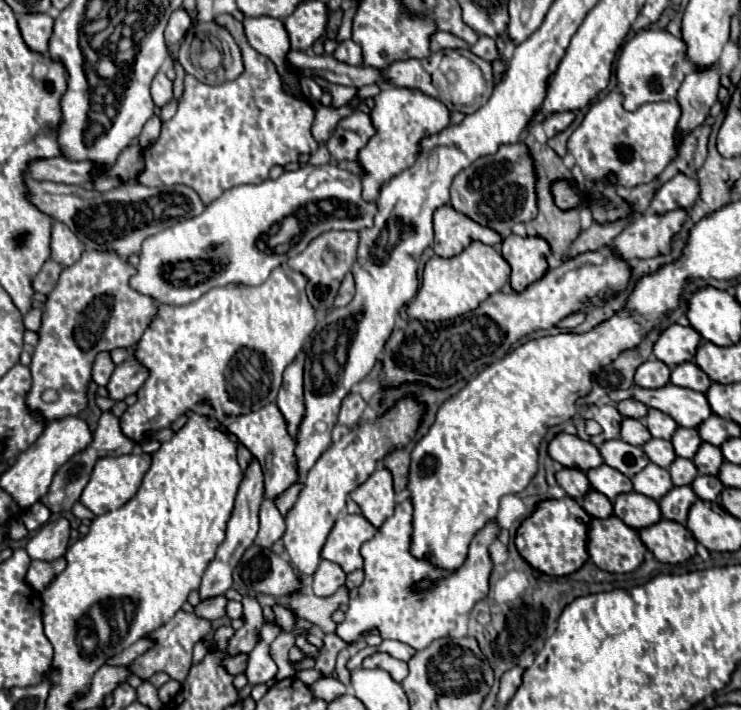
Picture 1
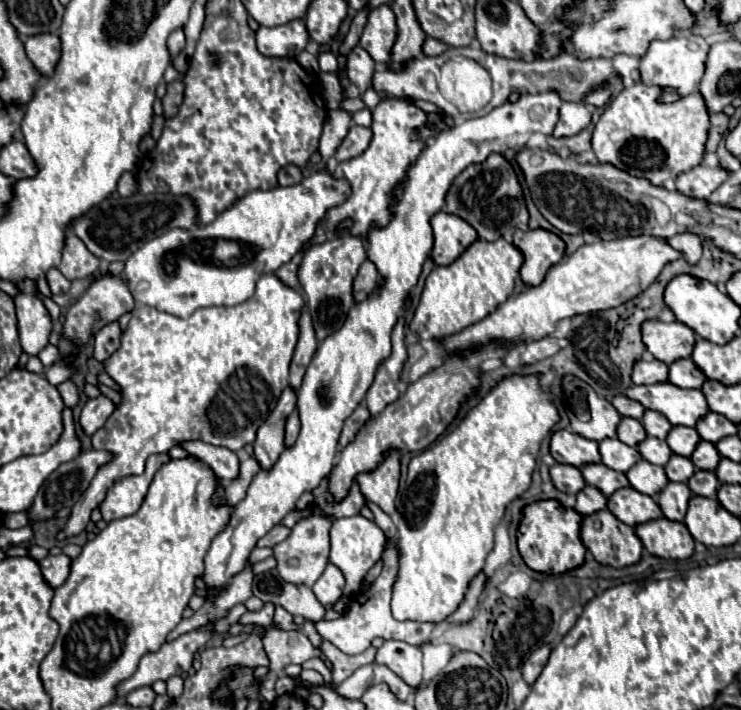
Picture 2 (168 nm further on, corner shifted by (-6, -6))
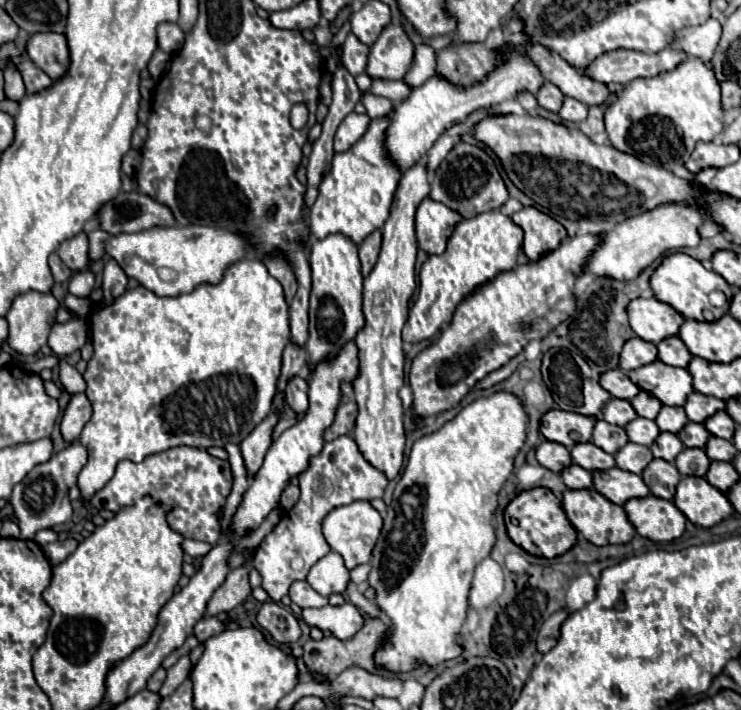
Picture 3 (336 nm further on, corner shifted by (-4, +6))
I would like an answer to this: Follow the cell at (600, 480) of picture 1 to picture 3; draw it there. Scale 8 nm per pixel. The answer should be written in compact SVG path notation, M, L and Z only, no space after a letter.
M584 442L584 444L574 444L570 448L570 454L572 454L572 460L576 464L580 464L582 468L586 470L610 470L616 466L614 462L614 456L604 452L602 448L594 446L592 442Z

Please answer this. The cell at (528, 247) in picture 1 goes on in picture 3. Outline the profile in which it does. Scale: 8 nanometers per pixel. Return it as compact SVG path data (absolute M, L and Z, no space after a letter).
M528 206L512 216L512 220L524 230L524 254L534 262L548 250L560 246L566 238L566 230L560 222L550 218L548 214Z

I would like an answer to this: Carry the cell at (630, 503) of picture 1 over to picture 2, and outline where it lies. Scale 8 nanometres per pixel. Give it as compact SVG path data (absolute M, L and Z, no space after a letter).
M620 488L608 498L608 510L622 520L624 524L630 524L632 528L656 518L662 518L660 506L654 502L654 498L636 492L634 488Z

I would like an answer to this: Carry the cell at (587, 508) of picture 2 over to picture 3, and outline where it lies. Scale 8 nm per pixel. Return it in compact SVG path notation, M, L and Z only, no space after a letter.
M570 464L568 468L564 468L564 472L560 472L564 484L572 490L580 490L580 488L592 488L592 474L584 468L580 468L578 464Z

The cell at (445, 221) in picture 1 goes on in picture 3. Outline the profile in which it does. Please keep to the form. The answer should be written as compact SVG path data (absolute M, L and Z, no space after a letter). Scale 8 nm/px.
M424 198L416 210L416 242L426 254L442 254L446 242L460 222L460 214L444 208L444 204Z

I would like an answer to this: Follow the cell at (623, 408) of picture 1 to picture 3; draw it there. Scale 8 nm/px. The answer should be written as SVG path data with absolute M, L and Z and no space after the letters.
M614 368L614 370L604 372L600 376L600 384L614 398L622 398L622 400L632 400L640 392L640 388L636 384L632 384L632 380L620 368Z

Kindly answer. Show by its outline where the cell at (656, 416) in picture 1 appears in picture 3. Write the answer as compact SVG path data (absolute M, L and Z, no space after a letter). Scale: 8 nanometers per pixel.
M640 390L638 396L636 396L630 404L632 404L632 408L636 410L638 416L650 418L650 420L654 420L654 418L658 416L660 408L662 408L660 400L656 400L652 394L648 394L648 392L644 392L644 390Z

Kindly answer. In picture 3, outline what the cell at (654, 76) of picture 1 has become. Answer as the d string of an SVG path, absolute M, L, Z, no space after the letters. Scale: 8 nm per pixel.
M710 18L700 26L690 26L680 30L674 36L674 46L682 48L688 56L696 56L704 62L710 62L710 58L714 56L716 44L720 40L720 32L722 32L720 20Z

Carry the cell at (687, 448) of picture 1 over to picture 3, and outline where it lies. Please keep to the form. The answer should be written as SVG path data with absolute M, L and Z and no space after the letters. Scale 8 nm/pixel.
M662 406L660 414L656 416L656 424L658 424L658 428L660 428L662 432L678 434L678 432L684 428L686 422L688 422L686 412L684 412L684 408L680 408L680 406Z

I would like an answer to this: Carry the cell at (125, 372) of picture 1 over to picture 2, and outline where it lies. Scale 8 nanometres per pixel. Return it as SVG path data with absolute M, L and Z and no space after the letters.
M98 396L94 400L88 400L80 414L80 424L82 424L84 432L92 436L98 428L102 428L102 424L106 424L106 420L110 418L110 412L114 412L114 408L116 406L108 396Z

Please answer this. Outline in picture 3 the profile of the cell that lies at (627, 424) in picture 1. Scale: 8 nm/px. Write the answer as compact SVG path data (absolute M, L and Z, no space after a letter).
M610 398L608 404L604 404L604 408L602 408L602 418L608 424L616 424L616 426L626 426L636 416L638 414L634 412L632 404L628 400L620 400L620 398Z

